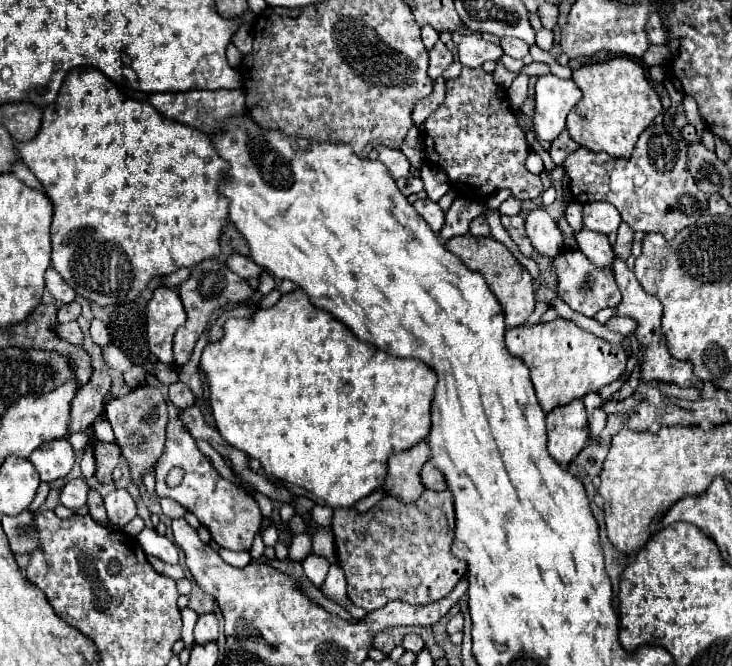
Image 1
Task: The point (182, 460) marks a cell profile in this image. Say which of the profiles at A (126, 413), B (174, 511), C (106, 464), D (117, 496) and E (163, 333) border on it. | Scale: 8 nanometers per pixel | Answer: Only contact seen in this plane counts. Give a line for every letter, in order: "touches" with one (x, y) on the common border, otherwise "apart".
A: touches (164, 445)
B: touches (175, 501)
C: apart
D: apart
E: apart

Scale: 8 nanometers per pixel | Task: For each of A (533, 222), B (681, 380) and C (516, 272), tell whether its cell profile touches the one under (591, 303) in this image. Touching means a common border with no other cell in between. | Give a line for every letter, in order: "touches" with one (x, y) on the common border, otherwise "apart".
A: touches (556, 254)
B: touches (617, 286)
C: apart

